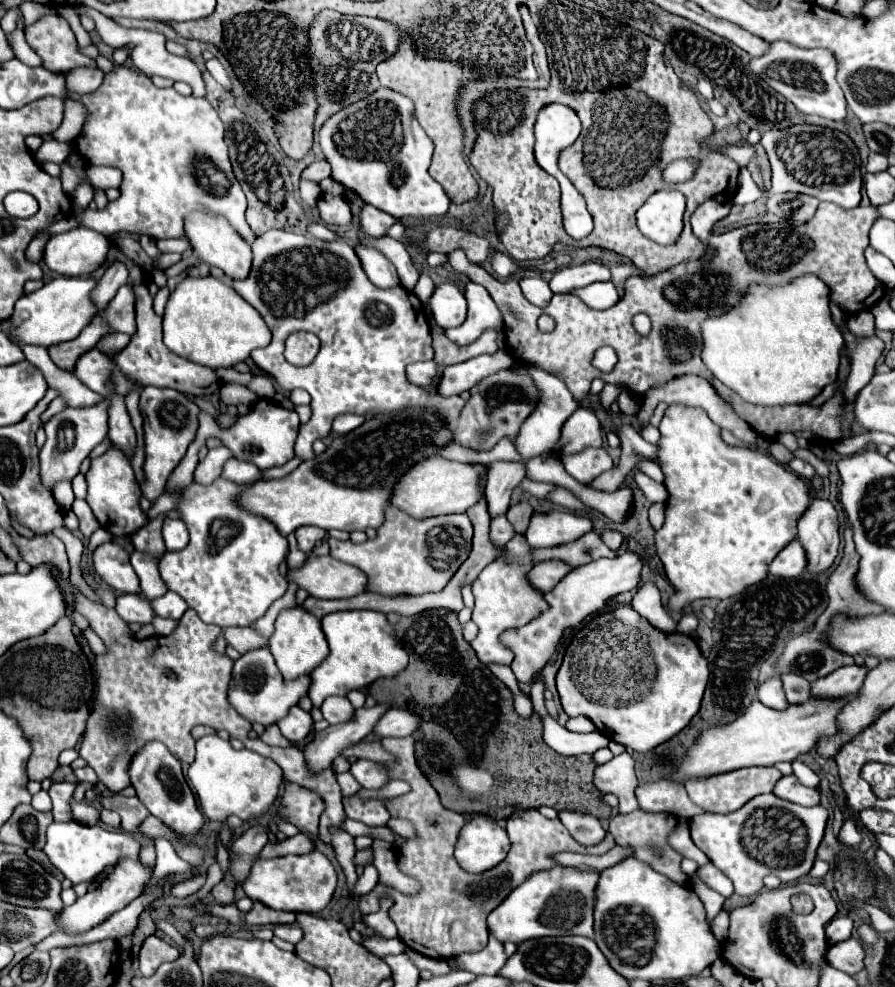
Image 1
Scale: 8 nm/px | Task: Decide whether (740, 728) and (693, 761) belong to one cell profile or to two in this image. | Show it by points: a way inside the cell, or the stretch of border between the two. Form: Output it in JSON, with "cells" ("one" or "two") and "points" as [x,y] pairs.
{"cells":"one","points":[[717,743]]}

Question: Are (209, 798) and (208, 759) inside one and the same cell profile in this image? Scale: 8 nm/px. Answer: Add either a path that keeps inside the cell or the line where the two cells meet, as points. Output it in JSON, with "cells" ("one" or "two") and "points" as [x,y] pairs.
{"cells":"one","points":[[208,778]]}

